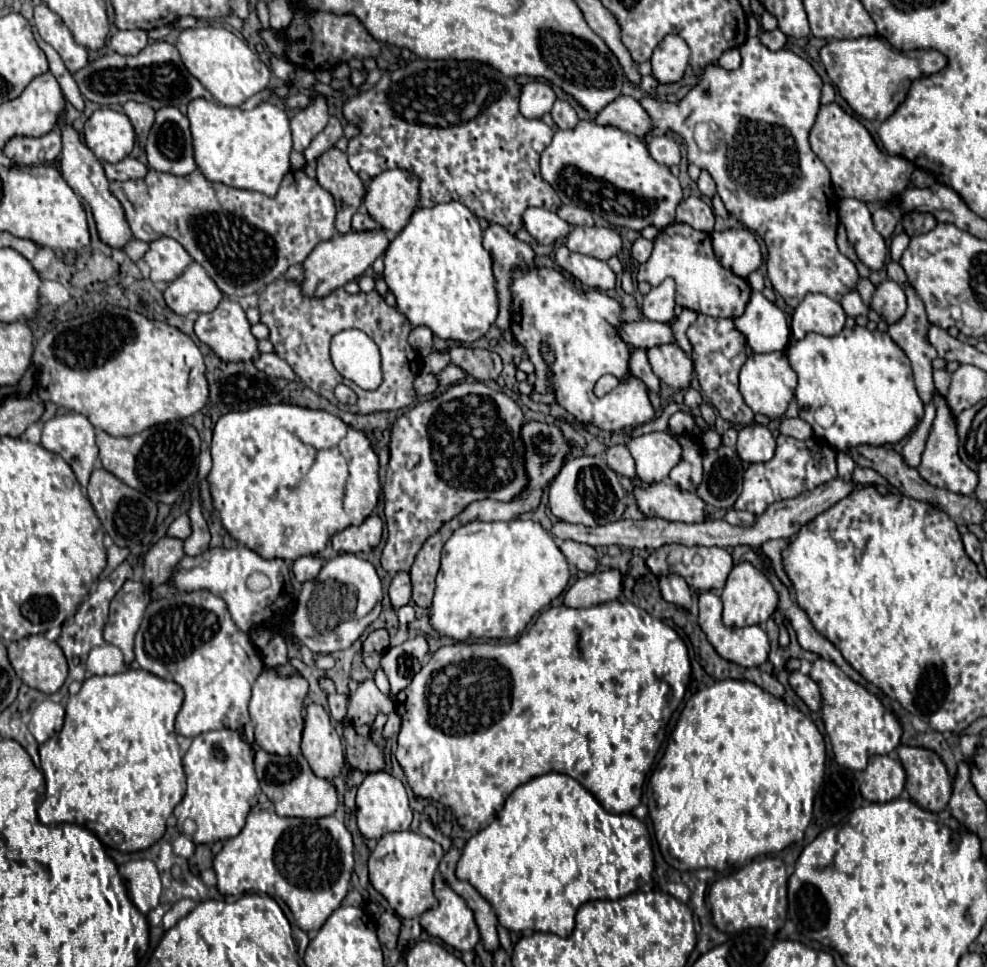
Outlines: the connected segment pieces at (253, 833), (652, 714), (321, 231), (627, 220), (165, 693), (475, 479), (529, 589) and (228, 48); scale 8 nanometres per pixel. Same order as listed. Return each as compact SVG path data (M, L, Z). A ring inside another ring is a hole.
M261 795L259 803L251 809L247 817L247 825L243 827L243 831L237 837L227 839L221 853L215 855L213 869L217 875L217 889L221 895L243 895L261 891L269 895L279 895L289 905L297 919L297 925L303 931L317 931L329 919L329 913L341 907L341 901L349 891L349 879L353 871L353 839L347 827L335 817L279 817L273 809L273 803L265 795Z
M615 599L609 603L575 610L563 605L551 607L539 615L539 619L533 623L529 631L525 631L523 635L519 635L519 639L511 643L455 643L455 645L437 649L431 661L421 669L421 673L413 677L411 685L403 689L395 699L395 711L401 715L401 721L403 721L399 737L397 737L397 743L399 743L397 761L405 769L407 781L411 789L415 791L415 795L433 797L435 801L441 801L443 805L451 807L459 825L467 831L481 831L487 825L491 825L491 821L503 809L505 799L513 793L515 787L523 785L525 781L537 775L551 773L551 771L561 771L577 779L585 789L589 789L597 797L597 801L609 813L631 813L641 803L641 793L643 793L641 789L645 783L645 775L651 769L655 755L665 739L665 725L669 717L673 715L673 711L679 707L679 703L685 697L689 677L691 677L691 663L689 663L689 651L687 651L685 641L669 625L653 619L632 602Z
M149 169L147 177L131 181L113 181L111 193L119 199L125 219L131 227L133 239L153 241L157 237L173 237L179 241L193 261L201 263L207 275L227 297L245 297L257 293L267 283L285 275L291 265L303 263L309 253L321 243L335 235L335 199L315 179L309 179L305 171L289 171L275 199L265 197L257 191L243 191L227 187L223 183L209 181L201 171L193 171L187 177L173 177Z
M585 119L575 129L553 135L551 145L541 153L541 175L557 189L561 203L593 209L607 223L635 231L647 225L665 229L675 223L675 207L683 197L679 179L649 157L647 145L639 137Z
M143 669L85 679L81 691L67 701L61 733L39 745L41 771L47 783L47 793L37 810L39 820L46 825L77 823L95 833L105 845L113 845L111 837L117 831L123 835L121 851L143 851L155 845L163 837L165 823L187 789L175 733L175 717L181 705L183 689L175 681L165 681Z
M457 383L445 393L417 403L407 409L391 427L391 459L387 467L387 479L383 483L385 495L385 521L389 537L381 555L381 565L389 575L399 571L409 571L413 559L421 545L441 529L443 523L457 517L467 505L479 499L511 501L527 485L523 469L523 445L521 445L521 425L523 413L519 405L499 393L489 389L485 383ZM417 459L417 463L409 463Z
M471 521L459 527L443 547L437 589L431 605L431 625L455 641L465 639L513 639L527 623L553 599L557 599L569 581L569 565L553 535L537 521Z
M193 27L193 29L183 29L177 37L177 51L181 55L183 65L187 71L205 85L213 93L213 97L229 107L241 105L245 99L257 95L259 91L267 89L271 71L269 67L259 59L255 51L249 49L249 45L233 35L231 31L223 27Z

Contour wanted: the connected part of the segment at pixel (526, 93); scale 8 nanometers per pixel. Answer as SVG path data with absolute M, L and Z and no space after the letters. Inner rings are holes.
M531 81L521 93L521 113L529 119L539 119L551 111L555 99L555 91L547 81Z

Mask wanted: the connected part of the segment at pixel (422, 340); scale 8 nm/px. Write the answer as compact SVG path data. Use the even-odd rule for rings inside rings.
M415 327L409 335L409 343L413 349L417 349L421 355L429 355L433 351L433 333L427 327Z

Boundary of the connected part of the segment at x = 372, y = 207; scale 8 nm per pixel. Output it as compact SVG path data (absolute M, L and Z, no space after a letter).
M389 169L385 173L379 173L369 185L367 195L363 199L367 213L385 229L391 233L399 233L411 219L413 211L419 207L419 179L407 171L407 169Z

